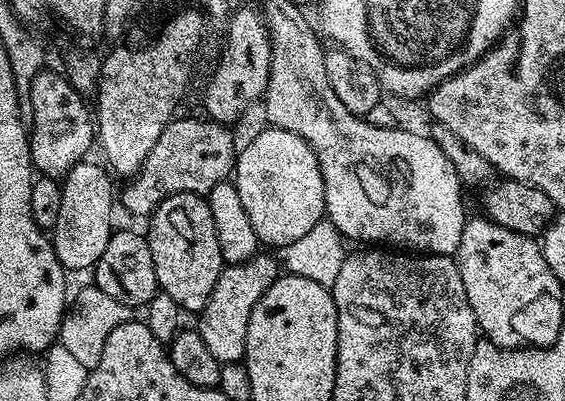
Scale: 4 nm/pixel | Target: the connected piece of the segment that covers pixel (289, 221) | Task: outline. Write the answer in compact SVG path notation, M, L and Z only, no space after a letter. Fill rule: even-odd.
M270 125L265 129L242 151L240 148L235 159L235 182L239 189L239 201L243 201L247 217L251 217L258 244L265 246L266 243L269 247L284 249L299 237L306 236L317 222L326 218L323 173L320 172L319 161L311 145L303 137Z

